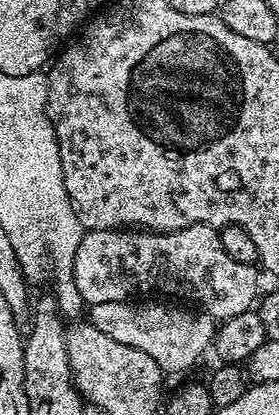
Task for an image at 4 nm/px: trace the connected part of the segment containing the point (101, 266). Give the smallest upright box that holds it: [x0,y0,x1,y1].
[74,225,260,319]

